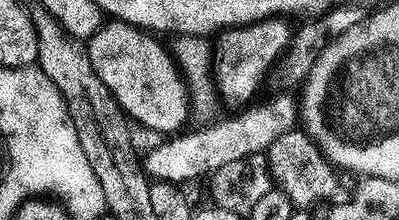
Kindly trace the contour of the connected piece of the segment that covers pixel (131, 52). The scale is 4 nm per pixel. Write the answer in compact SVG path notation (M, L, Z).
M114 20L104 21L103 27L96 32L93 37L86 39L87 55L93 64L93 72L105 84L105 88L111 93L124 115L132 123L140 122L147 130L156 130L159 136L171 136L176 132L182 131L188 124L187 106L189 107L189 91L187 83L183 81L182 74L171 56L170 49L163 46L156 35L139 30L127 22L117 22Z

